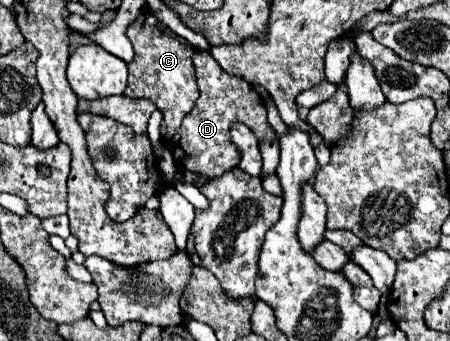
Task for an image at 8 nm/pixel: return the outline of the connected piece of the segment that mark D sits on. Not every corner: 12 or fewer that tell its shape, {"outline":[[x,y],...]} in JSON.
{"outline":[[193,54],[199,100],[171,146],[181,164],[221,176],[239,164],[229,126],[277,134],[247,80]]}

